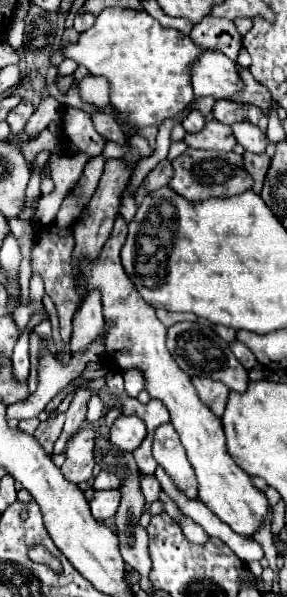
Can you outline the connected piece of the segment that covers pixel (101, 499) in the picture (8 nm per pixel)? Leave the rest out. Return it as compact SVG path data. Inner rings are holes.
M102 490L102 492L94 492L92 500L90 500L90 510L92 510L92 516L98 520L98 522L104 522L106 518L114 516L116 508L118 508L118 490Z

